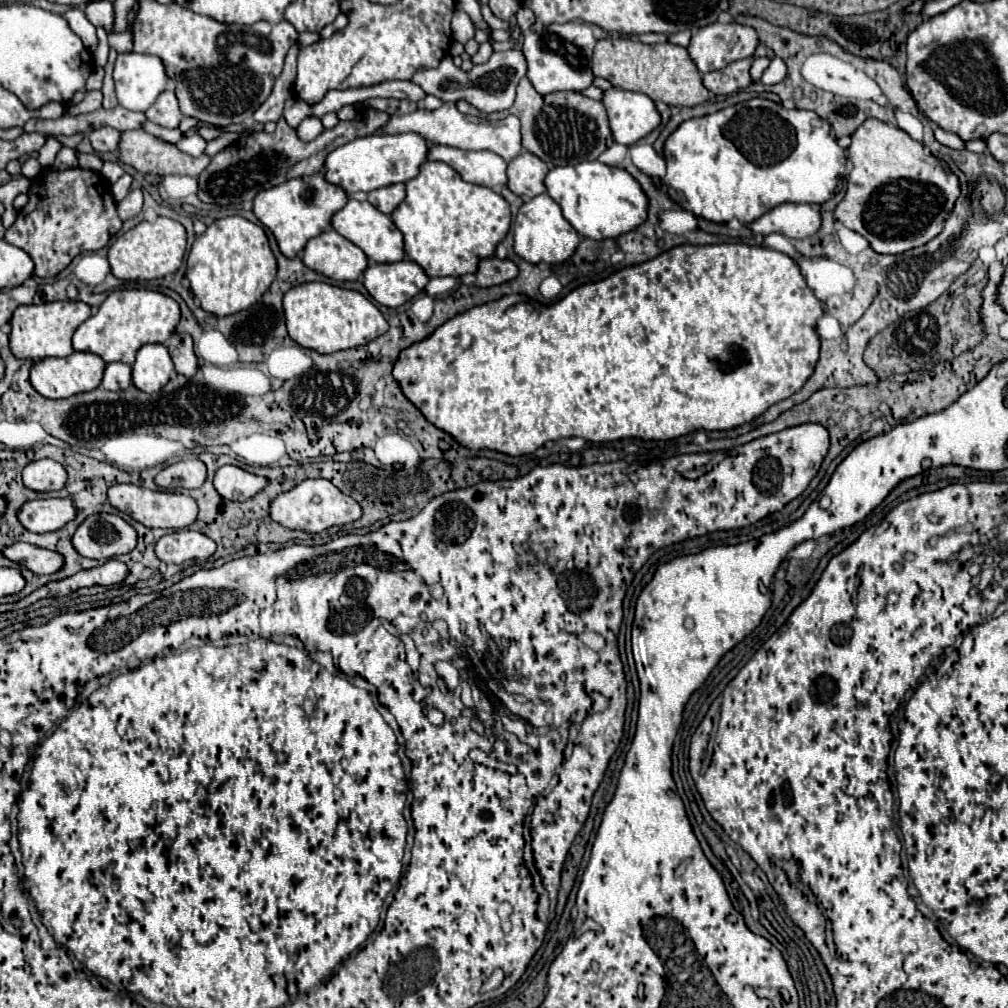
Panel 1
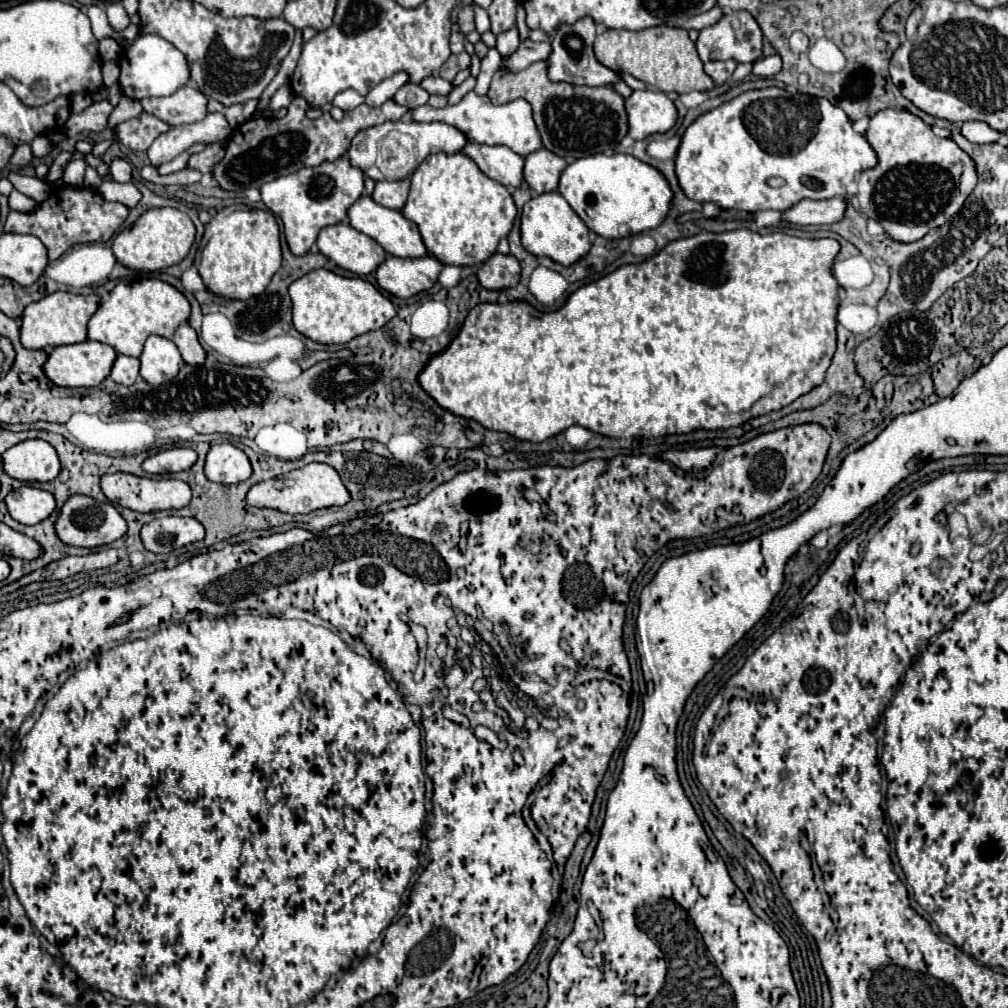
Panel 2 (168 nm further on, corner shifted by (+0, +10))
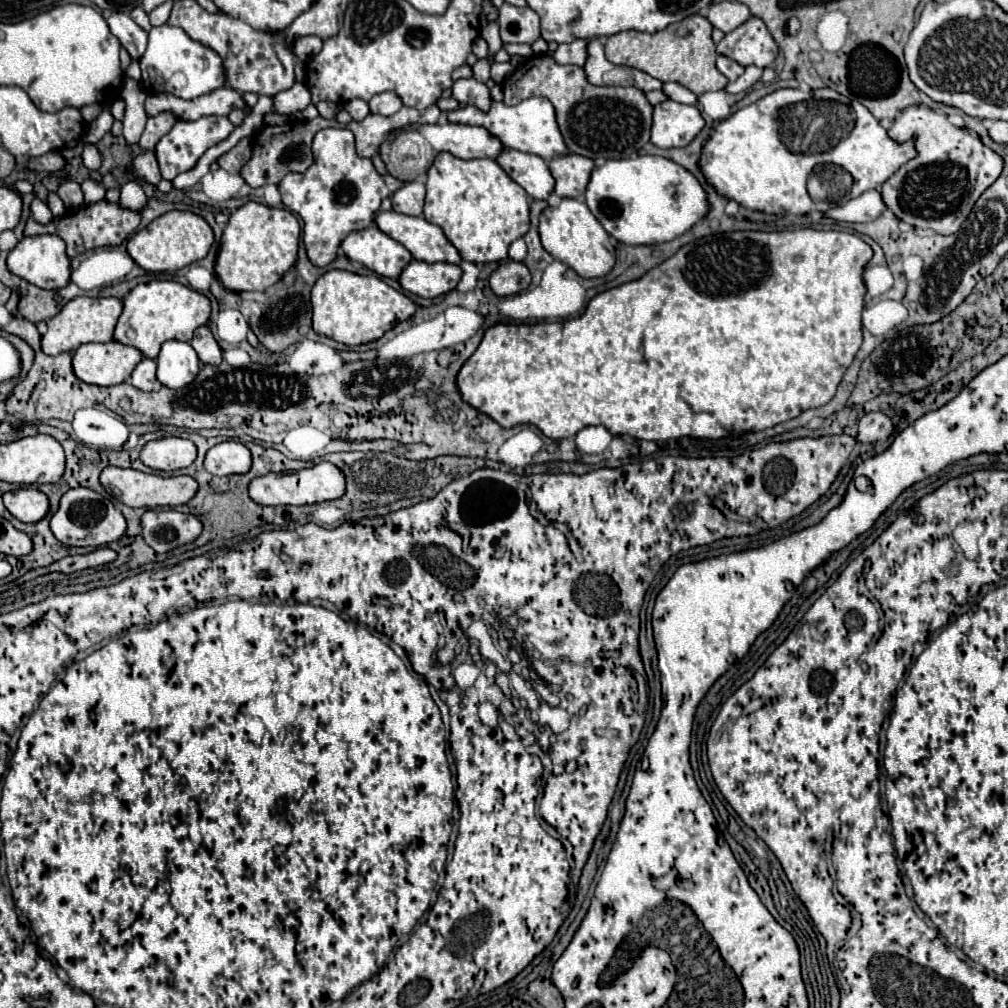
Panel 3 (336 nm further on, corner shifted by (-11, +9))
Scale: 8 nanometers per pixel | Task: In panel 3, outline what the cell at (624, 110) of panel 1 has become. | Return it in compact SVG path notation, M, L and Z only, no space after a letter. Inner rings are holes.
M667 100L663 104L657 104L653 110L651 142L659 148L683 148L703 128L705 120L697 106Z

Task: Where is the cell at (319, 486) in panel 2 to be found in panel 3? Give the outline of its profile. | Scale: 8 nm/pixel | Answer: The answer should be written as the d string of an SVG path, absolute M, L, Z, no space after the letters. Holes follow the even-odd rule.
M319 462L311 468L303 468L297 472L269 472L265 476L257 476L247 486L249 498L263 506L279 506L279 504L315 504L325 500L335 500L345 494L345 476L343 472L331 462Z

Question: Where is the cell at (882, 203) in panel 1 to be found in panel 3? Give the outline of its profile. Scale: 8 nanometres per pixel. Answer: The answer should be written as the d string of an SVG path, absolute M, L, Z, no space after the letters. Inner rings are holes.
M909 106L907 110L903 110L899 114L899 118L895 120L893 128L889 128L889 136L897 142L905 142L911 136L915 136L917 138L917 142L915 142L917 158L913 158L905 166L901 166L883 184L881 194L883 194L883 200L887 202L887 208L893 210L907 224L919 226L919 228L929 228L929 230L943 234L943 236L951 236L961 228L961 224L969 216L977 198L999 178L999 174L1003 170L1003 158L995 150L985 146L981 142L981 138L975 138L975 136L967 134L965 130L953 126L949 122L947 114L933 112L927 106Z

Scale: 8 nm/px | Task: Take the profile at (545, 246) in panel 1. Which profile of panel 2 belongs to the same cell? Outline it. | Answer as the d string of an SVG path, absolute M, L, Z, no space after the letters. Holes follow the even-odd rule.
M558 191L540 193L540 195L532 197L524 205L520 221L522 221L520 223L522 247L528 249L528 253L532 253L536 257L544 255L544 257L550 257L552 261L568 267L568 265L576 263L580 257L584 257L590 249L590 229L572 211L568 201Z

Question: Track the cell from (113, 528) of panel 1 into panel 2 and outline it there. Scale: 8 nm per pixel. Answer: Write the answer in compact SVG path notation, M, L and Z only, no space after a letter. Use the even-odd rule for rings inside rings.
M72 495L64 503L64 507L60 509L60 517L56 521L58 537L66 545L72 545L72 547L96 549L96 547L108 545L116 539L122 539L126 535L126 531L128 531L128 525L112 503L100 503L100 501L96 501L92 497L86 497L86 495Z

